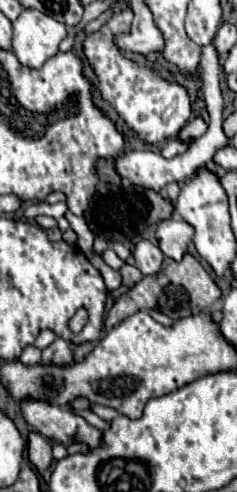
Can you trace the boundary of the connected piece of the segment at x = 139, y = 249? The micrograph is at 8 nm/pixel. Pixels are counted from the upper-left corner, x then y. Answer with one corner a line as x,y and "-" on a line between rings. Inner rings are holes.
139,241
139,245
133,251
135,257
135,267
143,273
143,275
155,275
161,269
163,263
163,253
159,247
155,247
149,241

